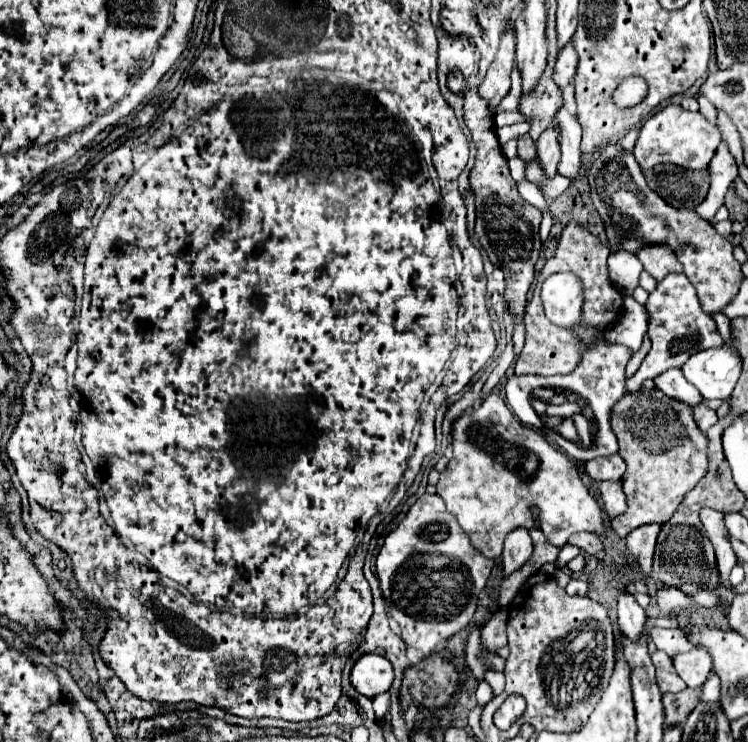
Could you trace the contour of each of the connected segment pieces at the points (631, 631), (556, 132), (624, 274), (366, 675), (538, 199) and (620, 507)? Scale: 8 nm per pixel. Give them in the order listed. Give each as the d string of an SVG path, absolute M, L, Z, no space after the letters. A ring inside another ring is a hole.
M620 589L620 593L618 593L618 625L620 625L620 629L626 635L630 635L630 639L638 639L642 633L644 621L646 621L646 613L636 603L634 595Z
M550 123L548 129L536 141L538 163L550 177L556 175L556 167L560 161L560 141L558 139L560 139L560 129L554 123Z
M614 251L608 257L608 269L610 269L610 281L622 289L624 295L632 295L632 291L638 287L638 277L642 273L642 263L636 255L630 255L626 251Z
M362 655L350 673L354 689L366 697L376 697L392 687L394 669L392 663L382 655Z
M522 181L522 183L518 183L518 191L522 193L522 197L524 197L528 203L536 205L536 207L538 207L538 209L542 209L542 211L546 211L546 209L548 209L548 205L546 205L546 201L544 201L542 191L540 191L534 183L530 183L530 181Z
M602 481L599 483L599 491L602 495L604 511L610 519L616 519L618 515L624 515L624 511L628 507L620 481Z

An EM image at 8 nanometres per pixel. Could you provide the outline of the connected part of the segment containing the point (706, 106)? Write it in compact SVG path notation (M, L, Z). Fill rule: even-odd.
M703 95L697 98L699 103L699 111L710 121L712 124L716 124L717 111L715 107L704 97Z

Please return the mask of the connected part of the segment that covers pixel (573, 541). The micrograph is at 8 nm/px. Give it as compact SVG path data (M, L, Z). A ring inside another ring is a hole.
M576 533L576 535L570 537L568 543L570 543L570 545L576 545L576 547L580 547L580 549L584 549L584 551L588 551L590 555L596 555L598 551L604 549L602 541L600 541L594 533Z

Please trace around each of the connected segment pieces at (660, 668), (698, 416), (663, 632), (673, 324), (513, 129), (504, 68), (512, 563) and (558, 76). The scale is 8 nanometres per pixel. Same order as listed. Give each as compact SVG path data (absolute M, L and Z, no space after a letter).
M660 651L660 661L656 659L654 665L656 665L656 675L658 675L656 681L658 681L658 687L660 687L662 693L666 693L666 691L678 693L678 691L682 691L686 687L686 683L678 677L678 673L676 673L676 669L672 665L672 659L666 653Z
M702 403L702 405L698 405L698 409L694 409L694 421L700 427L700 431L706 433L716 423L716 411L712 411L710 407L706 407Z
M656 629L656 647L666 651L670 657L674 657L674 653L680 651L690 651L692 643L686 637L684 629Z
M670 273L656 285L656 289L650 293L646 301L646 309L650 313L650 325L648 325L648 337L652 341L652 349L642 361L640 369L626 379L626 391L636 393L642 389L646 379L656 379L664 371L672 367L682 367L688 357L692 357L698 351L720 347L724 341L716 329L716 323L710 315L706 315L700 307L700 301L696 297L696 289L688 281L684 273Z
M521 122L510 126L504 126L496 129L498 141L501 145L511 139L517 139L519 136L527 134L530 129L528 122Z
M508 29L500 41L500 49L496 53L494 63L488 69L488 75L478 87L478 93L488 103L488 111L492 115L496 115L502 97L506 97L510 91L510 73L514 69L514 45L514 35Z
M516 527L508 533L506 543L504 543L504 553L502 553L502 565L504 573L512 573L520 569L532 555L532 539L526 527Z
M572 43L564 45L560 49L556 69L554 69L554 81L556 81L556 85L560 85L560 89L564 89L570 83L570 79L574 77L576 63L578 63L578 55L574 51L574 45Z

